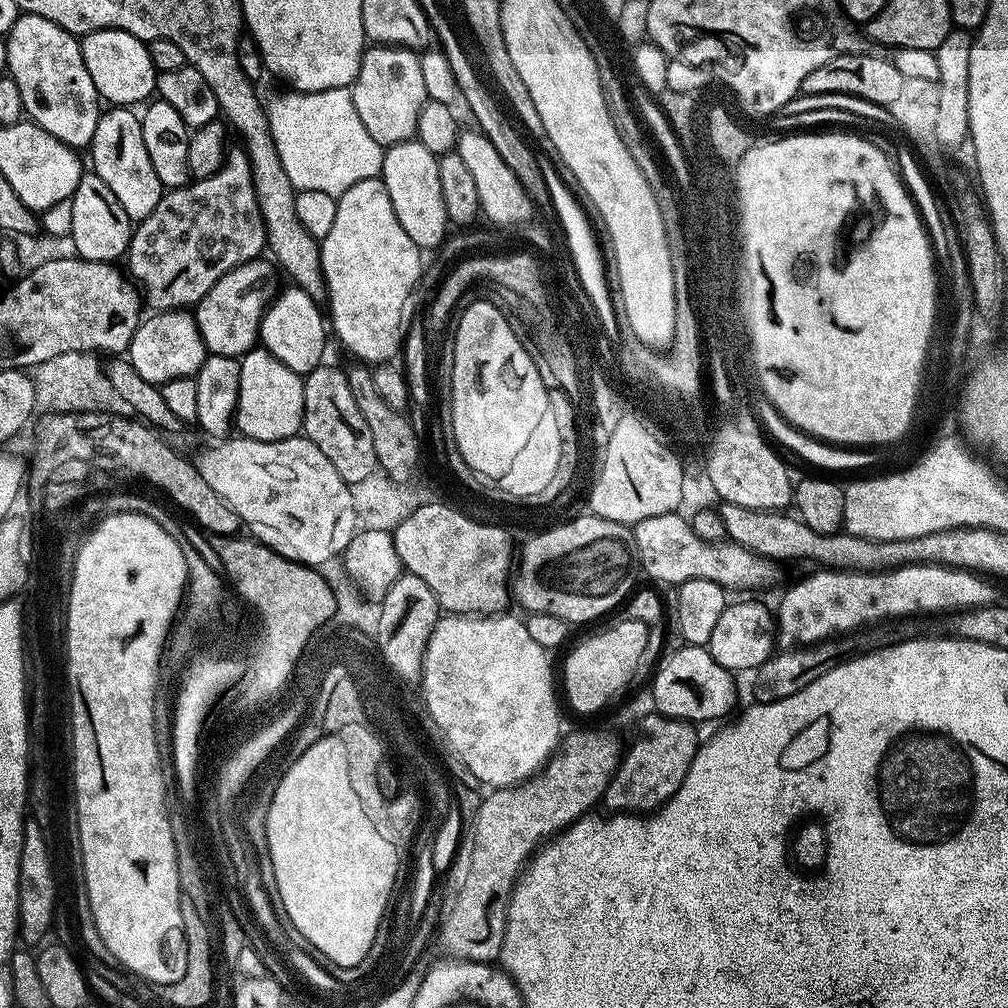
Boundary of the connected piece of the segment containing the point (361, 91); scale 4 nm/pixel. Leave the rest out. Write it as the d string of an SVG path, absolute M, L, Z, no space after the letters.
M369 47L360 63L356 81L350 87L354 110L358 110L358 118L362 118L362 126L366 126L374 142L387 146L401 144L415 137L418 114L428 95L422 79L420 57L413 49Z

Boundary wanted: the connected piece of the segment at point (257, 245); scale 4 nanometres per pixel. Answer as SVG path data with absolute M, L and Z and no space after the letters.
M229 147L223 164L210 178L192 180L182 188L165 191L154 214L135 225L132 241L126 253L126 272L140 290L143 303L158 312L188 310L230 270L246 262L257 259L265 251L268 239L262 210L258 204L258 194L254 188L254 174L243 147Z

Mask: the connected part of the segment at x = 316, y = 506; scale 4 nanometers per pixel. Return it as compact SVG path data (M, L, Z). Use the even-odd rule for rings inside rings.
M301 434L290 439L280 439L278 442L262 442L234 436L217 444L220 445L204 451L200 458L197 458L197 468L202 478L239 514L245 525L262 526L276 532L282 538L282 542L277 543L277 551L288 560L298 561L308 567L324 566L320 564L343 555L358 530L351 485L342 479L330 458L327 458L314 442Z

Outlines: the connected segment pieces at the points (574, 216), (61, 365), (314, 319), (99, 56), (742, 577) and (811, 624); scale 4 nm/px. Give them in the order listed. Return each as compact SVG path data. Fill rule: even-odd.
M540 160L540 169L542 170L542 182L548 191L548 200L550 208L556 211L556 216L560 219L560 228L564 231L564 240L568 243L568 252L572 255L572 264L576 267L576 276L580 279L580 288L587 301L593 304L594 310L601 319L604 319L604 325L608 328L610 339L619 341L618 322L616 321L614 310L610 306L610 290L608 289L608 276L604 273L605 257L600 257L602 246L594 238L594 234L590 230L590 222L586 222L586 214L582 214L582 210L578 206L578 202L570 194L570 190L566 190L566 186L562 182L562 178L558 178L558 174L554 174L554 166L550 166L550 162Z
M71 351L67 354L58 354L57 357L36 365L31 373L32 381L35 383L35 413L41 416L54 413L101 411L105 407L108 388L107 375L98 360L99 357L93 353Z
M288 286L269 304L260 320L259 343L278 362L290 366L290 370L307 374L325 363L324 347L330 344L330 332L326 327L326 316L321 305L310 298L301 288Z
M117 28L87 32L80 40L80 49L82 62L86 62L86 70L90 72L101 101L112 106L137 106L143 105L155 93L156 67L150 62L147 43L134 38L134 34Z
M676 512L654 518L642 518L632 528L639 567L657 585L679 586L694 578L706 578L725 590L731 588L766 588L779 578L777 561L744 549L733 542L711 544L694 534L691 523Z
M902 564L895 568L887 568L884 571L847 571L843 568L830 568L830 567L821 567L819 570L820 572L812 572L809 574L809 576L804 576L801 578L800 581L797 582L797 584L792 584L789 586L788 589L784 592L784 597L780 600L780 605L775 605L774 608L774 619L776 622L776 638L779 644L779 647L784 650L791 650L793 648L806 648L809 644L822 644L826 640L830 640L833 638L839 638L842 636L846 636L849 634L856 634L859 633L861 630L867 629L869 626L879 626L885 622L900 622L903 621L905 618L912 618L908 616L932 616L935 614L935 612L944 612L943 614L951 614L953 612L964 612L967 610L967 608L985 608L987 604L994 604L997 603L998 596L996 596L996 588L991 579L985 578L981 573L979 572L973 572L967 568L949 568L947 564Z

